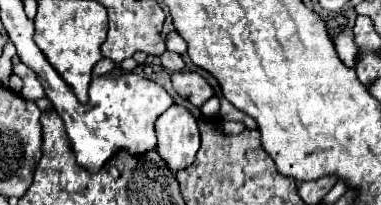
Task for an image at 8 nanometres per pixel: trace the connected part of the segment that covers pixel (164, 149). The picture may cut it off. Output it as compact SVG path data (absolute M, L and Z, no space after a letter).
M179 104L167 108L155 122L157 152L173 172L187 168L199 150L199 128L195 116Z

